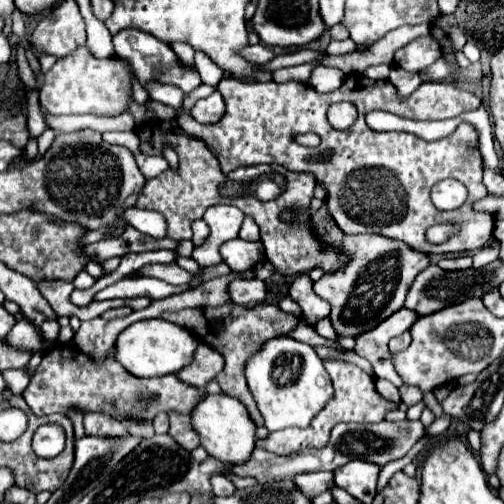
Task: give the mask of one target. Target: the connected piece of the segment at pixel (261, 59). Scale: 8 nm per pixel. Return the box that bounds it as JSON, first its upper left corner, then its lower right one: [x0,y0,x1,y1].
[242,45,276,65]

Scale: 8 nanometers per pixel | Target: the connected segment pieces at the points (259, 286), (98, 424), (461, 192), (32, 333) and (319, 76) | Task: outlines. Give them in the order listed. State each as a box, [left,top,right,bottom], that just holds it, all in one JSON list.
[[228,278,266,305],[84,413,128,437],[431,179,467,211],[6,321,42,351],[310,65,344,93]]

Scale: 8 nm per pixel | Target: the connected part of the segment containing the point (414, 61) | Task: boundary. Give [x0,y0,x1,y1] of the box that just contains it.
[394,36,442,73]

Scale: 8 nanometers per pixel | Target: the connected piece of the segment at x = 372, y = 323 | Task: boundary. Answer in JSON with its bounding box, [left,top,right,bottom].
[314,235,430,339]

